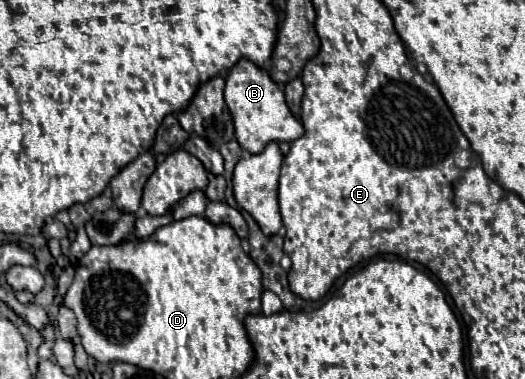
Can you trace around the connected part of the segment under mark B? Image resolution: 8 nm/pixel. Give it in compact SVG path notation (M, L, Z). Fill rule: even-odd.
M240 59L230 69L226 77L224 99L234 119L236 139L250 153L260 153L268 141L288 141L290 143L296 137L304 135L304 127L288 109L280 85L270 77L266 69L254 65L248 59Z

